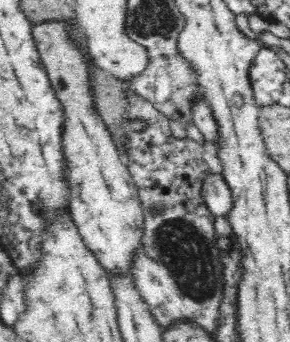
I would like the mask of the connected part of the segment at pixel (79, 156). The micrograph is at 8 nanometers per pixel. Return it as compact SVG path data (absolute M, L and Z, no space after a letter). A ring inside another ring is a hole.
M64 25L33 26L37 46L44 58L44 64L48 66L48 74L52 78L52 86L56 86L56 92L64 104L64 110L68 114L68 134L64 136L64 142L68 142L68 159L70 159L70 183L74 186L74 196L71 198L71 220L78 229L82 241L90 252L94 253L97 261L108 271L110 278L120 280L128 277L135 282L134 264L138 260L139 252L144 246L146 227L146 209L139 197L138 187L134 177L128 171L126 163L117 154L112 137L108 136L108 129L104 128L101 119L90 109L93 102L92 94L89 94L89 82L86 82L84 74L84 57L80 56L80 49L72 48L65 40Z

